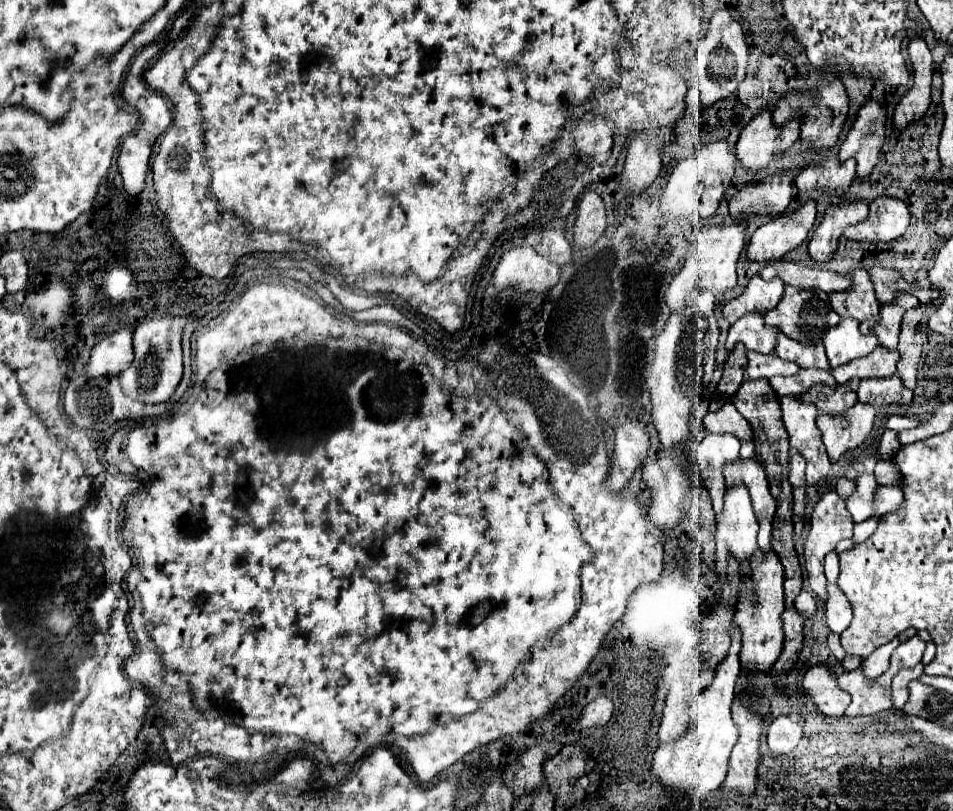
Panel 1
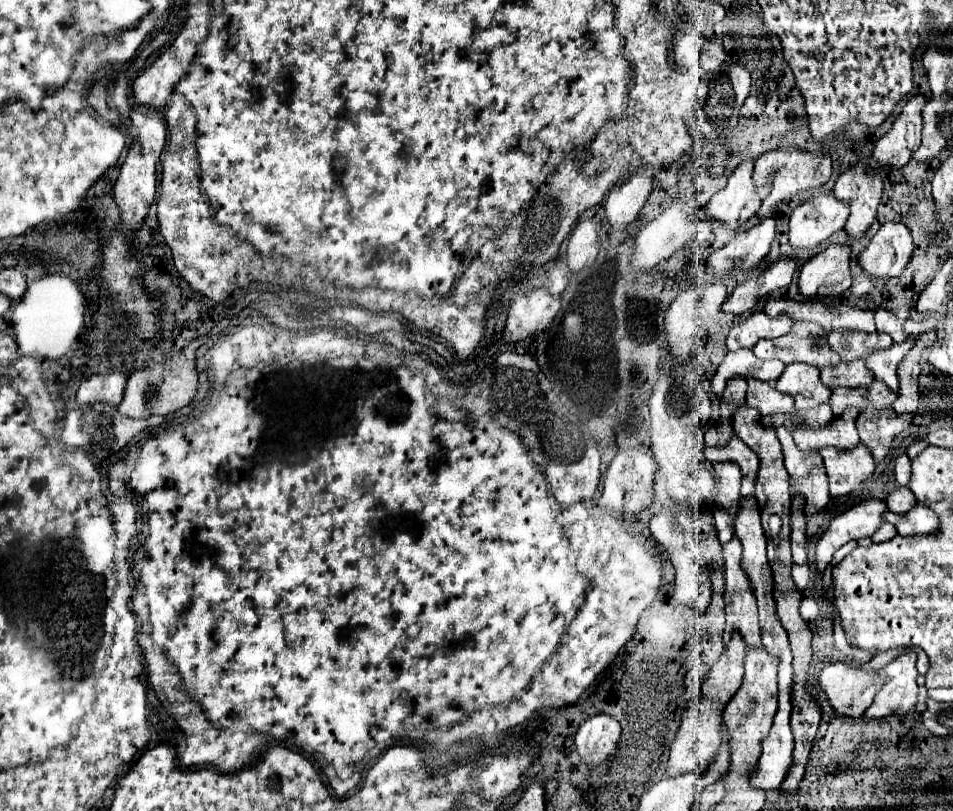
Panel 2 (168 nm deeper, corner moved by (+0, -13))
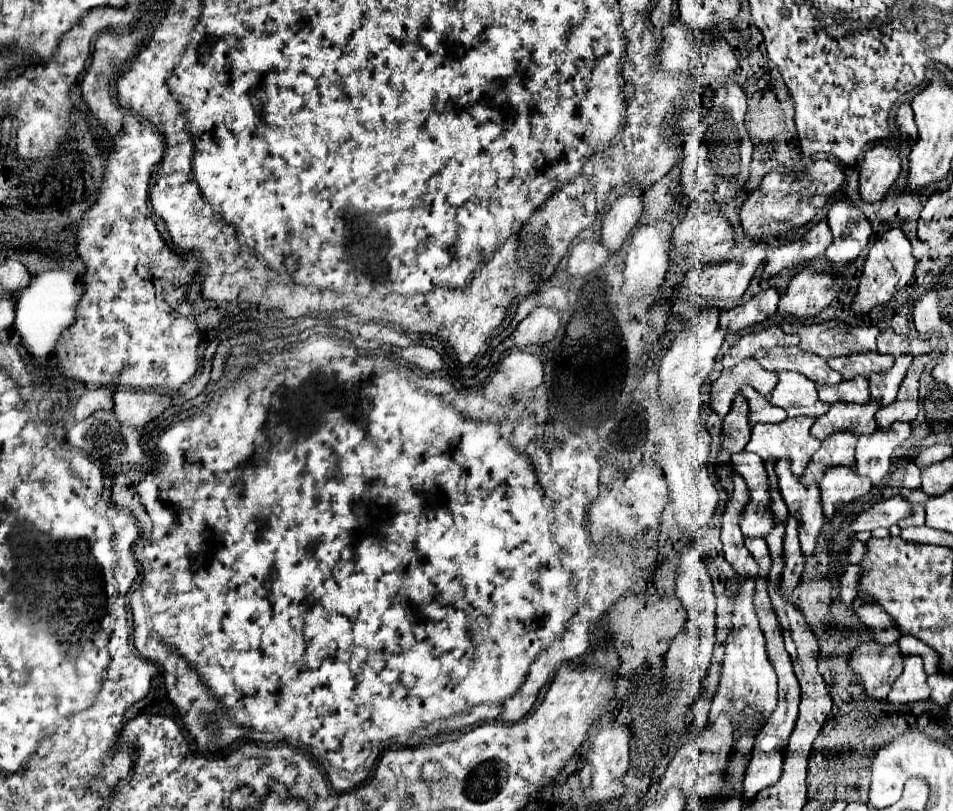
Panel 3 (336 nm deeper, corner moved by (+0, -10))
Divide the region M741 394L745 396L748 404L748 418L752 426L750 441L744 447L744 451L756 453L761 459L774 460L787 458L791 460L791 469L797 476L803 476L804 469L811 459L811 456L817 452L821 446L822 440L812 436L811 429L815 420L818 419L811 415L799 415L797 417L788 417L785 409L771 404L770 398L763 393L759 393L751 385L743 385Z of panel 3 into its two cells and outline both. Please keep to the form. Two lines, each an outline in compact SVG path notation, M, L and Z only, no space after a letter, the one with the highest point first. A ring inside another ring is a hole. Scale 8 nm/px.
M743 385L741 394L745 396L748 404L748 418L751 426L756 423L780 423L788 419L785 409L771 404L770 398L759 393L751 385Z
M799 415L797 417L788 417L788 419L780 423L756 423L751 428L750 441L744 447L744 451L756 453L761 459L771 459L775 462L787 458L791 460L793 473L797 476L803 476L809 459L819 450L822 442L822 440L811 434L816 419L818 418L811 415Z

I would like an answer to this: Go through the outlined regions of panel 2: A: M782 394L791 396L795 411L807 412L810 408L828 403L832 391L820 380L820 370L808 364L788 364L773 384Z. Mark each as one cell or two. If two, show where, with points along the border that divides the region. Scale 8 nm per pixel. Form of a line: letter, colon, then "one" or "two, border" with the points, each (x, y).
A: one

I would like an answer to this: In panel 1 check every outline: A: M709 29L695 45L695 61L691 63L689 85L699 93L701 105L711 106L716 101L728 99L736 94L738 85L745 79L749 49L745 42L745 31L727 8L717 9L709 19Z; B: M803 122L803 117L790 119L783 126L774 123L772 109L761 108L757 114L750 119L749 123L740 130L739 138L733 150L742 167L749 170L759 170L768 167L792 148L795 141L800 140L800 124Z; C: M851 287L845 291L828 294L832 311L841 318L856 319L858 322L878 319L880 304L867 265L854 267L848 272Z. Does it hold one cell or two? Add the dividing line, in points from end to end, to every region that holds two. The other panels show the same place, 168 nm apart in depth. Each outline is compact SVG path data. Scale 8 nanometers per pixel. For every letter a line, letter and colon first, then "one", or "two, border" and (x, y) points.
A: one
B: one
C: one

